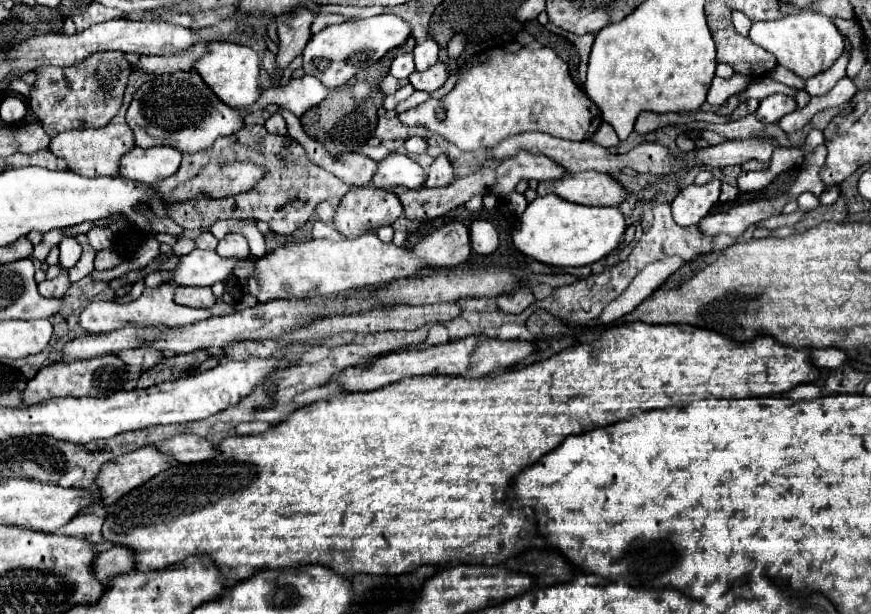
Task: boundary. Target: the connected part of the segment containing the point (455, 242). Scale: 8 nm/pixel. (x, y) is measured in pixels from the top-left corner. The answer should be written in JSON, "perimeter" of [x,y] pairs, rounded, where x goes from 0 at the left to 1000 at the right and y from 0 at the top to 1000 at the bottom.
{"perimeter":[[[513,363],[493,383],[486,383],[474,402],[456,402],[440,396],[431,379],[419,379],[410,389],[357,389],[350,396],[327,399],[295,422],[295,441],[281,458],[281,474],[290,477],[300,493],[320,484],[357,484],[389,477],[412,464],[437,464],[458,451],[476,448],[486,438],[525,435],[541,419],[538,373],[527,363]]]}

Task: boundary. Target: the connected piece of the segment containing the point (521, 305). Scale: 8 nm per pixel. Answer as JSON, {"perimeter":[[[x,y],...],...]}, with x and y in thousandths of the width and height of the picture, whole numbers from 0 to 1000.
{"perimeter":[[[603,464],[603,467],[598,467],[598,471],[594,471],[594,474],[584,477],[584,480],[571,484],[571,500],[573,500],[575,507],[580,507],[580,510],[594,513],[594,510],[598,510],[600,503],[605,503],[612,490],[614,490],[614,484],[612,484],[612,477],[610,477],[610,467]]]}

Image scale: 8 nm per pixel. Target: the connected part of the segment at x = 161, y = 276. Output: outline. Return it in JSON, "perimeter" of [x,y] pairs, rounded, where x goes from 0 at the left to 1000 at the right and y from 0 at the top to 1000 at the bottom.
{"perimeter":[[[179,441],[165,453],[165,464],[166,467],[179,467],[180,464],[185,463],[186,459],[191,459],[196,453],[197,446],[195,441]]]}

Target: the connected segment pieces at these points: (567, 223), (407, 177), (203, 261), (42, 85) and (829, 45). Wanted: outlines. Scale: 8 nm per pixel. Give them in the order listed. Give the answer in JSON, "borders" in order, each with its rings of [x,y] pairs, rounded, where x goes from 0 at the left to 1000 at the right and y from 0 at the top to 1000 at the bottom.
{"borders":[[[[626,318],[605,334],[596,370],[589,376],[589,399],[600,415],[626,432],[669,435],[708,409],[718,373],[720,366],[711,337],[672,337],[637,318]]],[[[449,249],[440,262],[435,262],[435,275],[431,282],[428,301],[442,311],[451,311],[456,305],[474,311],[488,305],[488,295],[490,295],[488,279],[479,262],[474,262],[467,252]]],[[[224,406],[208,422],[203,438],[199,441],[196,461],[201,464],[245,464],[263,454],[270,445],[272,428],[279,422],[261,422],[251,419],[247,409]]],[[[141,83],[104,86],[82,109],[49,106],[40,116],[42,132],[36,138],[33,178],[56,223],[91,207],[118,207],[134,187],[150,119],[153,106]]],[[[924,11],[913,24],[901,24],[890,34],[865,37],[860,47],[860,64],[874,73],[878,83],[887,86],[894,106],[908,112],[920,129],[929,129],[943,116],[949,116],[970,80],[970,64],[959,44],[956,31],[933,18],[931,11]]]]}

